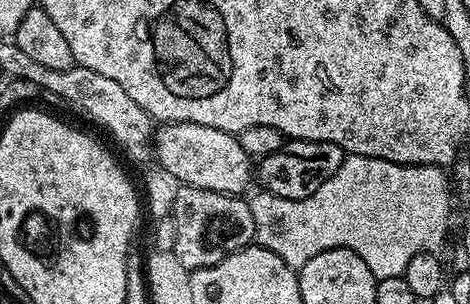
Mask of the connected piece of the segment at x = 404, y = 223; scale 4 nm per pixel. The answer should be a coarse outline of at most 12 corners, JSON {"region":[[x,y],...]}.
{"region":[[346,154],[311,197],[249,199],[256,246],[351,249],[377,280],[449,235],[440,167]]}

